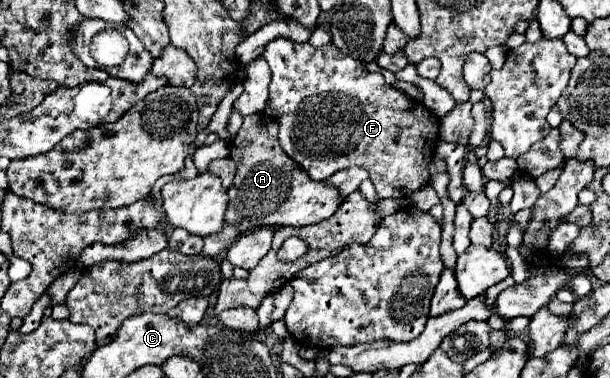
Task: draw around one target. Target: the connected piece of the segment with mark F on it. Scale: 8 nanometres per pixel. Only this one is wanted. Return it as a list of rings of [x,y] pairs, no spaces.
[[[275,38],[271,40],[267,46],[265,46],[265,60],[269,62],[271,66],[271,72],[273,72],[273,78],[271,78],[271,84],[269,84],[269,106],[273,106],[275,110],[275,118],[279,122],[279,140],[281,140],[281,148],[287,152],[287,156],[291,156],[301,168],[305,168],[305,172],[313,178],[313,180],[325,180],[329,178],[333,172],[339,172],[343,168],[349,168],[349,166],[363,166],[367,172],[369,172],[369,178],[377,190],[377,196],[383,200],[383,198],[407,198],[409,194],[421,190],[423,186],[429,184],[429,162],[433,160],[433,154],[435,154],[435,148],[437,148],[437,142],[439,142],[439,118],[433,116],[425,104],[421,100],[415,100],[415,98],[409,98],[405,96],[403,92],[395,90],[391,84],[385,82],[385,78],[377,72],[369,72],[361,62],[353,60],[351,56],[345,56],[341,52],[337,52],[337,46],[333,42],[321,46],[321,48],[313,48],[309,42],[305,44],[299,44],[299,42],[293,42],[293,40],[287,40],[287,38]]]

